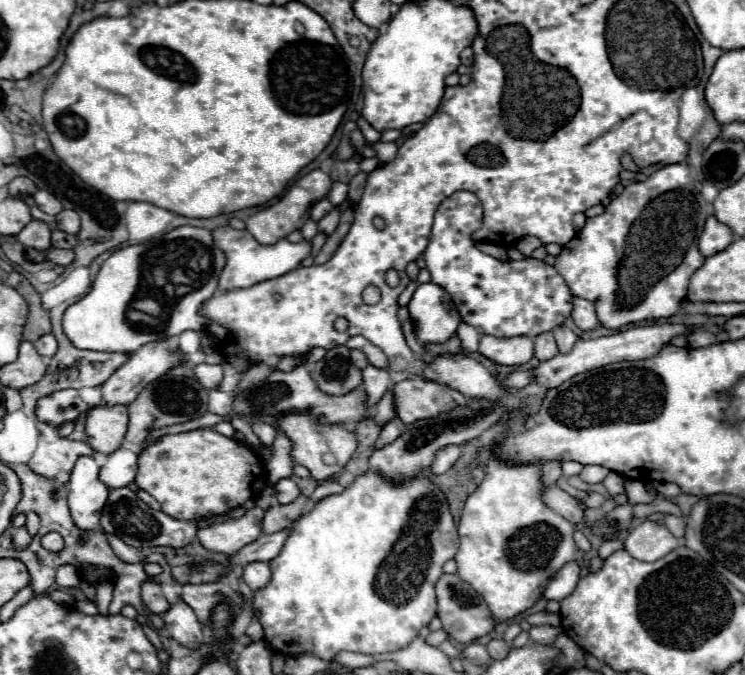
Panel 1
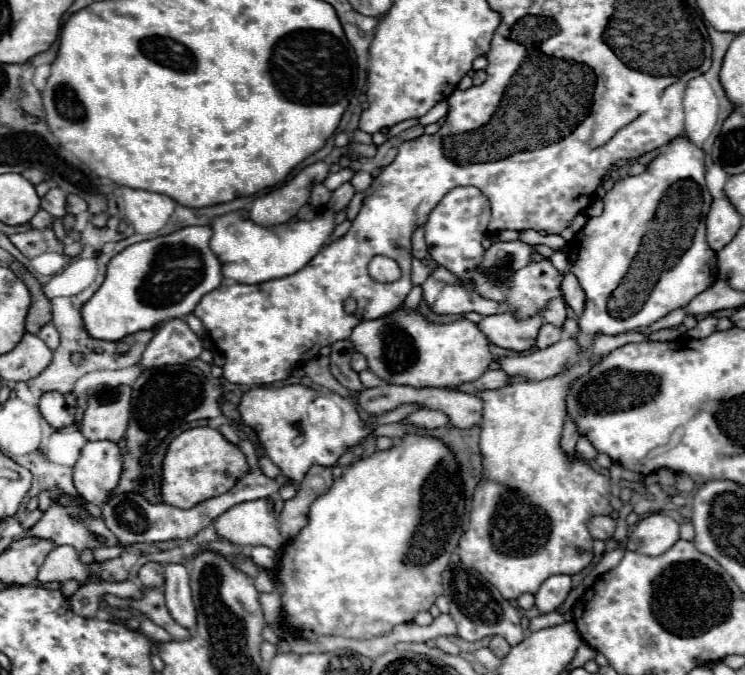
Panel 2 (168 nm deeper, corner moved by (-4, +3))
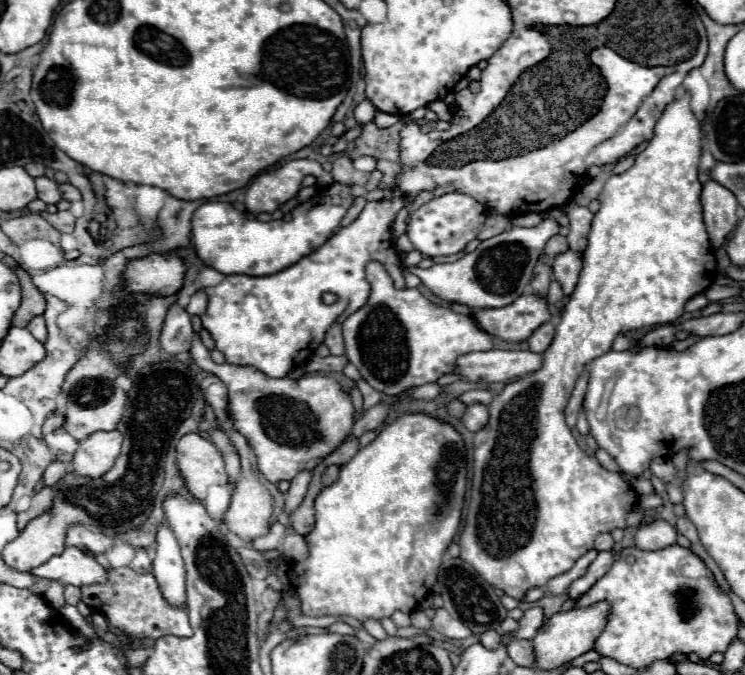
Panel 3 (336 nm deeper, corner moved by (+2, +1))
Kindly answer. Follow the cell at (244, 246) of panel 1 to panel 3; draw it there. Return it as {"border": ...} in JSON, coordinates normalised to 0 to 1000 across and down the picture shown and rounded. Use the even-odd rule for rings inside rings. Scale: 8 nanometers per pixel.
{"border":[[[455,273],[455,284],[426,287],[391,314],[391,329],[334,326],[326,314],[302,299],[275,299],[259,317],[259,364],[267,385],[297,406],[364,409],[431,367],[455,338],[458,323],[471,305],[468,276]]]}

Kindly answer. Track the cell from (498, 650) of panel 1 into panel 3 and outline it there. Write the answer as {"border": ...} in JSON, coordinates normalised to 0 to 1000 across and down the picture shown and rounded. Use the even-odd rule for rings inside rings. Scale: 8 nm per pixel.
{"border":[[[654,933],[651,939],[646,939],[646,954],[656,963],[664,963],[672,957],[672,939],[664,933]]]}

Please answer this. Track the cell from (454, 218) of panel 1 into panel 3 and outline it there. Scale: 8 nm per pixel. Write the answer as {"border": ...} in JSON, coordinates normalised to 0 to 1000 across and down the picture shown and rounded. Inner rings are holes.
{"border":[[[605,284],[576,296],[560,314],[554,314],[546,326],[546,347],[557,370],[562,370],[568,379],[608,379],[621,373],[624,364],[640,353],[651,326],[654,314],[648,302],[643,302],[635,290]]]}

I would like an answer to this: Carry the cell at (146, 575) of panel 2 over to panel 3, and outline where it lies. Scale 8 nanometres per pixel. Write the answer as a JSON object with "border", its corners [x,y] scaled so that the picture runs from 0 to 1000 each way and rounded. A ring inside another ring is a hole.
{"border":[[[184,812],[184,815],[181,815],[181,827],[176,830],[173,839],[176,839],[181,847],[187,847],[187,850],[195,850],[195,847],[203,847],[203,844],[205,844],[203,824],[197,821],[195,812]]]}

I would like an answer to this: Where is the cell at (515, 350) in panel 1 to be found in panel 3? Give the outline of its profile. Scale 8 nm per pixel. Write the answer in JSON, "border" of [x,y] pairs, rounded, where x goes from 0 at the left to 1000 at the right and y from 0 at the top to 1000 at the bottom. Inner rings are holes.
{"border":[[[699,439],[694,447],[667,456],[667,459],[640,459],[635,474],[646,489],[659,498],[667,498],[678,507],[702,507],[707,504],[729,477],[734,477],[737,456],[734,447],[726,447],[721,439]]]}

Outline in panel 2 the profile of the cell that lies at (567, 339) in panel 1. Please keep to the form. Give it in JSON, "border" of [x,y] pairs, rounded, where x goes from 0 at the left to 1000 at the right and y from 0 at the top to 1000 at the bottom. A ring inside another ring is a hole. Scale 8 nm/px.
{"border":[[[750,441],[750,444],[740,444],[740,450],[734,450],[734,456],[729,456],[729,471],[732,477],[742,480],[742,483],[756,483],[756,474],[758,474],[758,444]]]}

